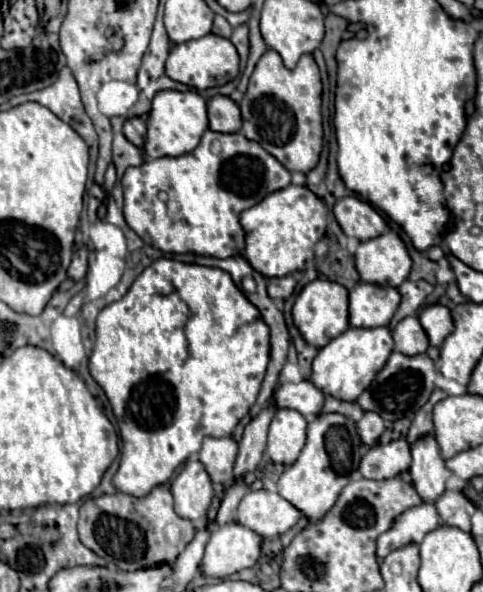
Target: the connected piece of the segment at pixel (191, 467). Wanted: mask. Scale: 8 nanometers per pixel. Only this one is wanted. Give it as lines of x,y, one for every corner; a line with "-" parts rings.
196,459
186,461
178,477
172,481
170,491
174,495
174,511
182,519
198,521
206,515
210,501
214,497
212,481

